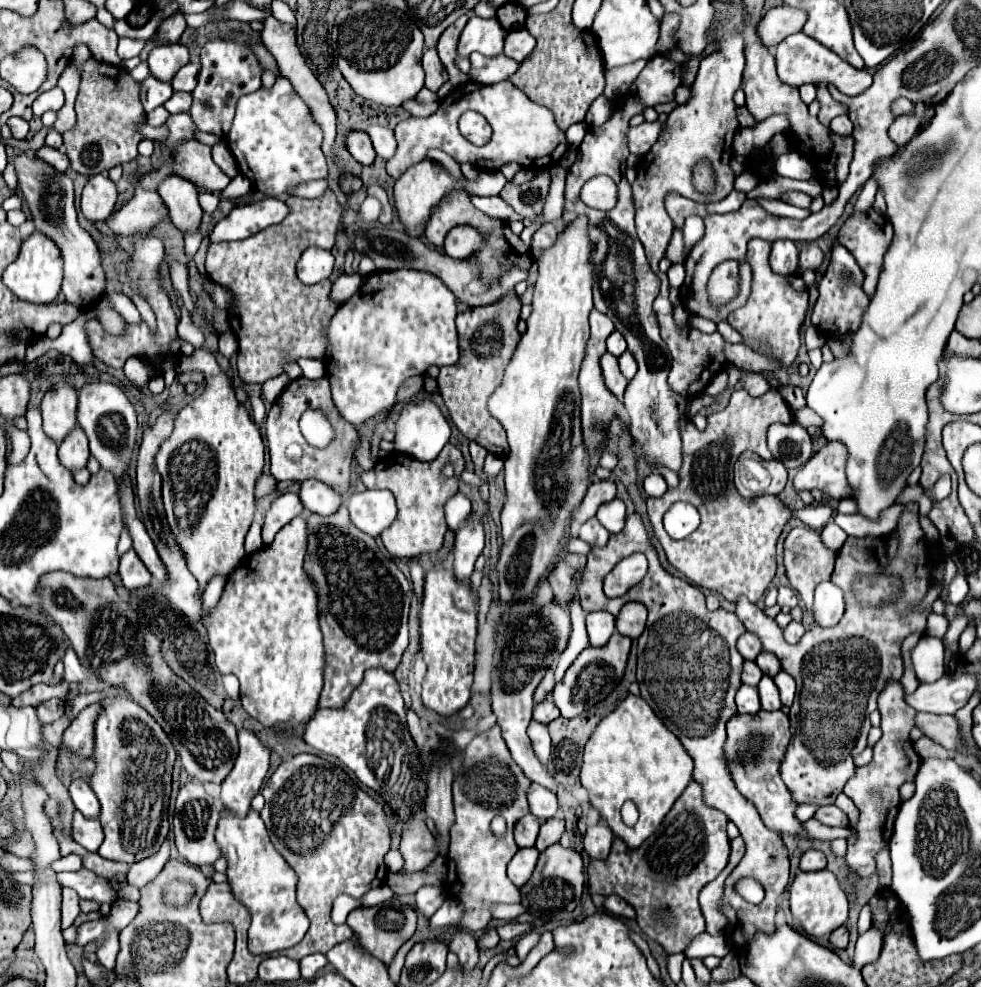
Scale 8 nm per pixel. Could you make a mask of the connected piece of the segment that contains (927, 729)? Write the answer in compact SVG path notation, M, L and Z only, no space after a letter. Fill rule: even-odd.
M917 712L915 714L915 726L933 742L955 748L959 744L959 724L955 716L939 716L939 714L927 714Z

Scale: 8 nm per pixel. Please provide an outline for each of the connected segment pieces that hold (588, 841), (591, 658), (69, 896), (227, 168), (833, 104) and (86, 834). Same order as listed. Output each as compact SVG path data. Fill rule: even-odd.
M599 822L597 826L589 828L585 834L585 840L583 840L585 852L591 858L599 858L599 860L605 860L609 856L611 842L613 842L613 832L605 822Z
M615 632L611 640L607 642L607 646L603 648L593 648L593 646L585 648L577 656L577 660L569 666L569 670L565 672L565 678L553 688L553 704L559 708L561 716L575 718L577 714L589 710L589 706L603 702L621 682L625 666L627 666L629 650L631 650L631 638L625 638L619 632Z
M63 888L63 920L61 926L69 928L79 914L79 896L71 888Z
M225 142L215 144L215 146L211 148L211 152L213 152L213 160L221 166L221 170L223 170L229 178L235 178L235 176L239 174L237 164L235 164L235 158L233 158L233 154L229 154L229 148L225 146Z
M819 86L819 88L817 88L817 100L819 100L819 104L821 104L821 110L819 110L819 116L817 116L817 118L821 120L823 126L829 126L829 122L831 122L835 116L847 114L845 104L833 100L831 94L829 94L829 90L827 90L825 86Z
M75 812L73 816L73 840L81 844L89 852L97 852L103 842L103 828L99 820L83 818L81 812Z

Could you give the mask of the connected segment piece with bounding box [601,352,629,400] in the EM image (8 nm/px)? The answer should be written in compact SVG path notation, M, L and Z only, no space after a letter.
M609 352L603 354L601 358L601 368L603 368L603 378L605 378L605 384L607 388L621 400L623 398L623 392L627 388L627 378L619 372L619 366L617 366L617 358Z

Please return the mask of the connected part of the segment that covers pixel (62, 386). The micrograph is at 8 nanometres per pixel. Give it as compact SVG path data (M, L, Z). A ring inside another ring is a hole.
M67 382L55 384L41 402L41 416L45 434L61 444L77 422L77 390Z

